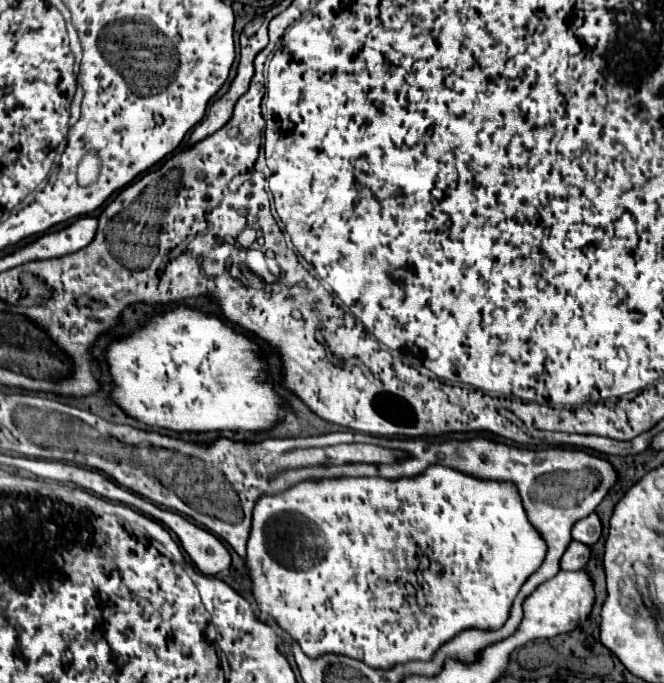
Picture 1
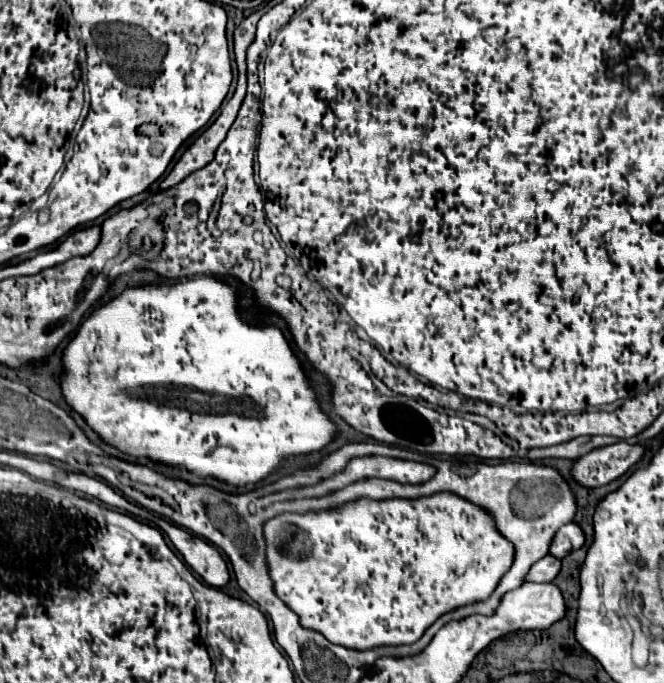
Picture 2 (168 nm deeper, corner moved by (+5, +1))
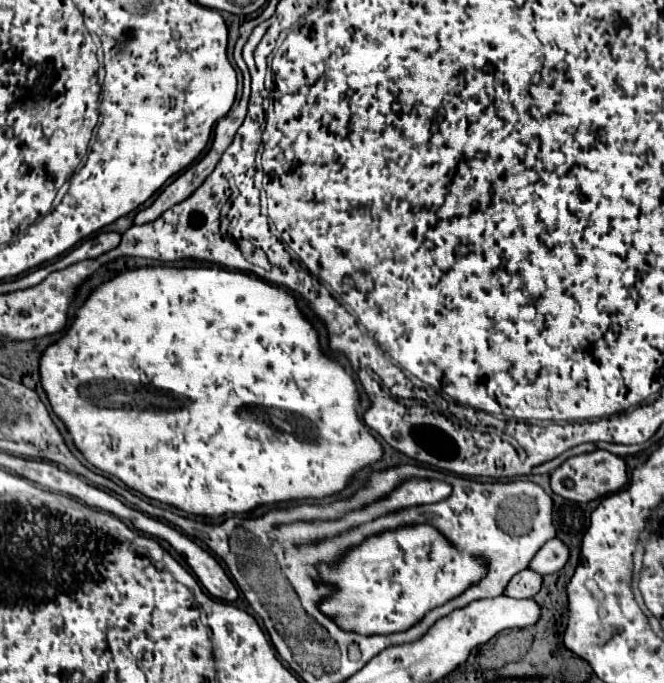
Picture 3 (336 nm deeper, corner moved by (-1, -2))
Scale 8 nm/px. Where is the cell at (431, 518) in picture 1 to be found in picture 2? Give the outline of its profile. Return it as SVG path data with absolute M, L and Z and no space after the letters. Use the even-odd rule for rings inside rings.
M436 492L432 496L420 496L414 500L402 500L402 498L386 498L386 500L372 500L372 498L358 498L354 502L346 502L342 506L336 506L334 510L318 510L318 512L282 512L266 522L266 566L268 576L274 582L276 596L300 618L302 628L310 628L318 634L322 634L326 640L338 646L348 646L354 650L372 650L376 646L404 646L414 644L420 640L420 636L446 612L452 612L456 608L462 608L466 604L476 604L482 600L488 600L492 592L496 590L502 576L510 570L514 562L514 544L504 538L496 526L494 516L490 516L482 506L476 506L474 502L454 494L454 492Z

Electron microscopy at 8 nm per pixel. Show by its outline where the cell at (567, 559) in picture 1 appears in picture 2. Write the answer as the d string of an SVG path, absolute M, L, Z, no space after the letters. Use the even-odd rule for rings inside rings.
M544 556L542 560L538 560L534 564L534 568L530 568L526 580L528 582L552 582L556 578L556 574L562 568L562 560L554 558L554 556Z

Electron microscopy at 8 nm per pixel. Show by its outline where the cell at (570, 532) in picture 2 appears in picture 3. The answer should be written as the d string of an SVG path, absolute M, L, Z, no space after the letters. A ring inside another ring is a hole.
M550 539L528 563L528 569L532 569L538 575L556 573L564 567L568 561L568 547L560 539Z

